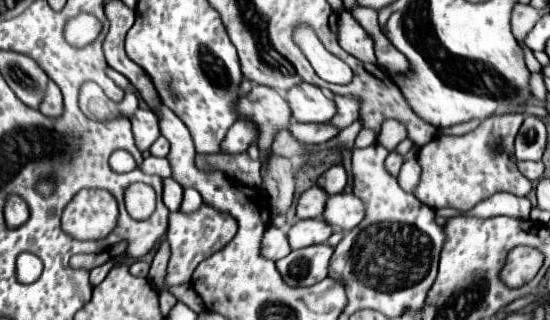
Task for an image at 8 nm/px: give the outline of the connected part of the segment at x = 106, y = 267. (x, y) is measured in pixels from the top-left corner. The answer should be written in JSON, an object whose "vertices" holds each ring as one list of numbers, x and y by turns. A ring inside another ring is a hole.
{"vertices":[[117,257,111,258,108,262,104,263,104,265,100,265,99,267,94,267,92,271,89,273,89,281,92,287,96,287,106,275,108,275,108,271,110,271,110,267,113,267,118,262]]}

